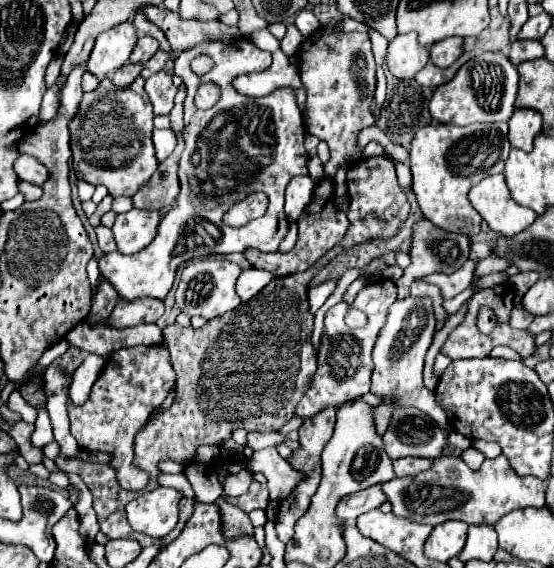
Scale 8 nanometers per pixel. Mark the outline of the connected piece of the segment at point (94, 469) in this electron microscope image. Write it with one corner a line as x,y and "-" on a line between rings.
56,458
56,466
62,470
62,472
74,472
78,474
84,484
88,486
88,490
92,492
94,496
94,510
98,514
98,524
100,524
100,530
108,536
108,538
128,538
128,520
126,520
126,504
130,500
134,500
138,494
142,494
144,490
140,492
130,492
130,490
124,490
116,476
114,476
114,470
108,468
108,464
92,464
92,462
82,462
82,460
72,460
72,458

